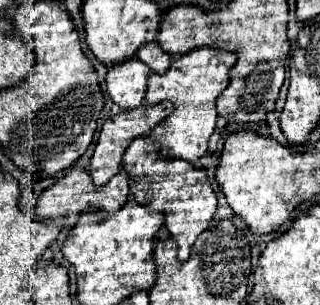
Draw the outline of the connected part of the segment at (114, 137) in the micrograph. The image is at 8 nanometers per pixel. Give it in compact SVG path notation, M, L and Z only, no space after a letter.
M161 102L161 104L141 104L133 110L123 110L111 118L105 120L103 124L103 130L99 134L99 142L97 142L97 148L95 148L95 154L91 158L91 166L89 166L89 172L91 172L91 178L95 182L95 186L103 186L107 184L117 172L119 172L119 166L121 166L121 158L123 158L123 152L127 150L127 146L139 138L139 136L147 136L161 120L165 120L169 114L173 112L173 104L171 102Z

